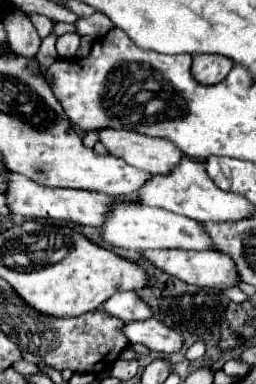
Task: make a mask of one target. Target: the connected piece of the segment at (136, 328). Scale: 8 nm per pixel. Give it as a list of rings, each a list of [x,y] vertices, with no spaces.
[[[150,318],[140,322],[130,322],[124,326],[124,334],[132,344],[144,344],[152,352],[162,352],[166,356],[176,354],[184,346],[182,334],[164,326],[164,322]]]

